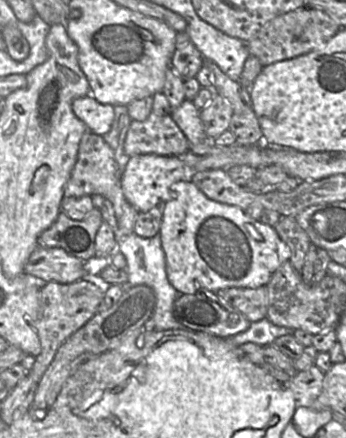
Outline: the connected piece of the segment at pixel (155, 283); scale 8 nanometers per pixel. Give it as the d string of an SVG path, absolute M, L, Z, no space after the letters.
M95 194L91 196L94 206L98 208L102 214L102 219L112 228L116 241L117 250L126 259L126 271L128 274L129 286L147 285L151 287L156 295L156 306L152 319L154 320L158 331L166 331L172 329L181 329L173 314L173 305L176 299L182 295L169 282L166 273L165 254L161 245L161 236L156 234L151 238L142 238L132 233L123 233L118 226L115 217L113 204L105 197Z

